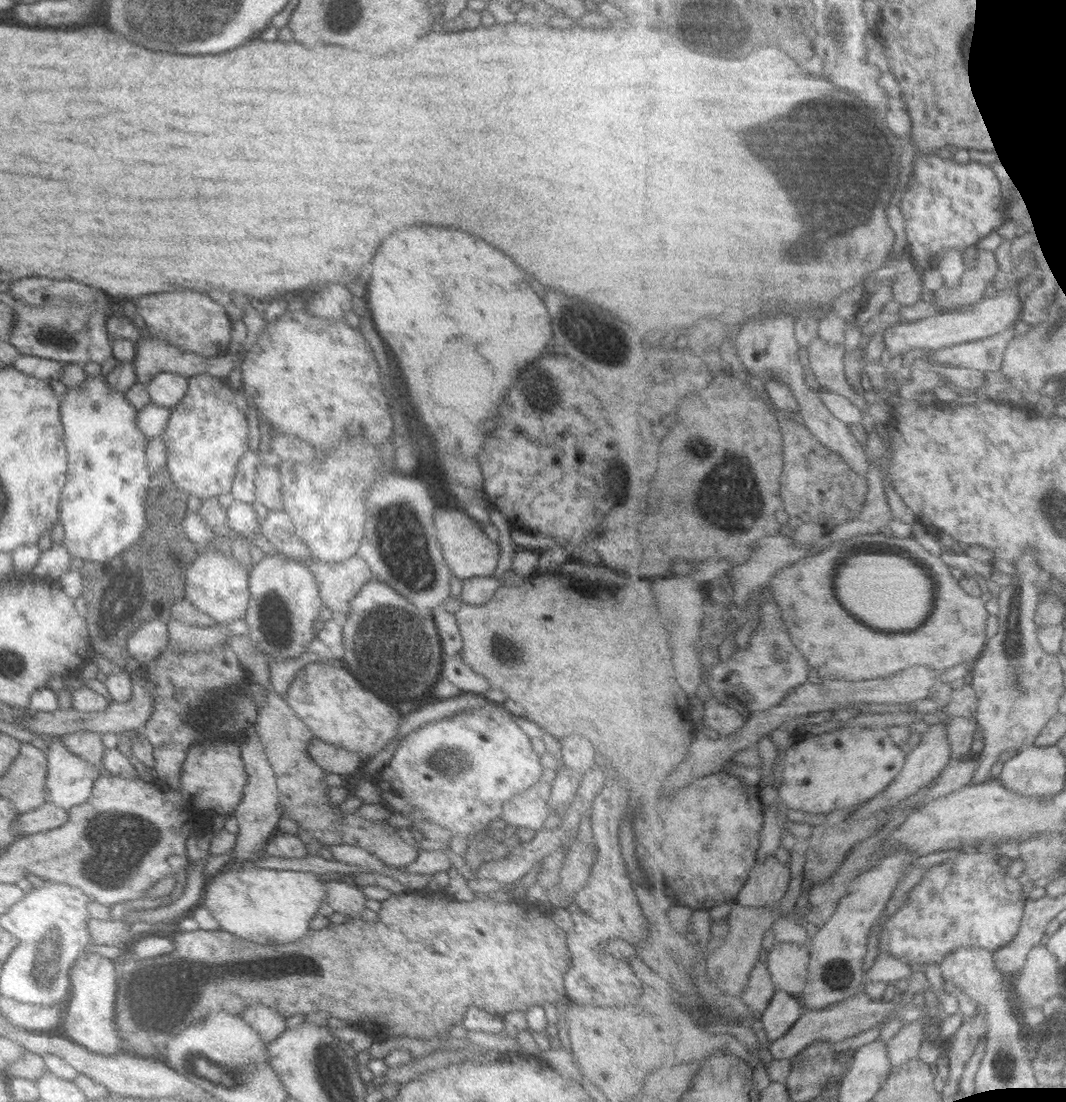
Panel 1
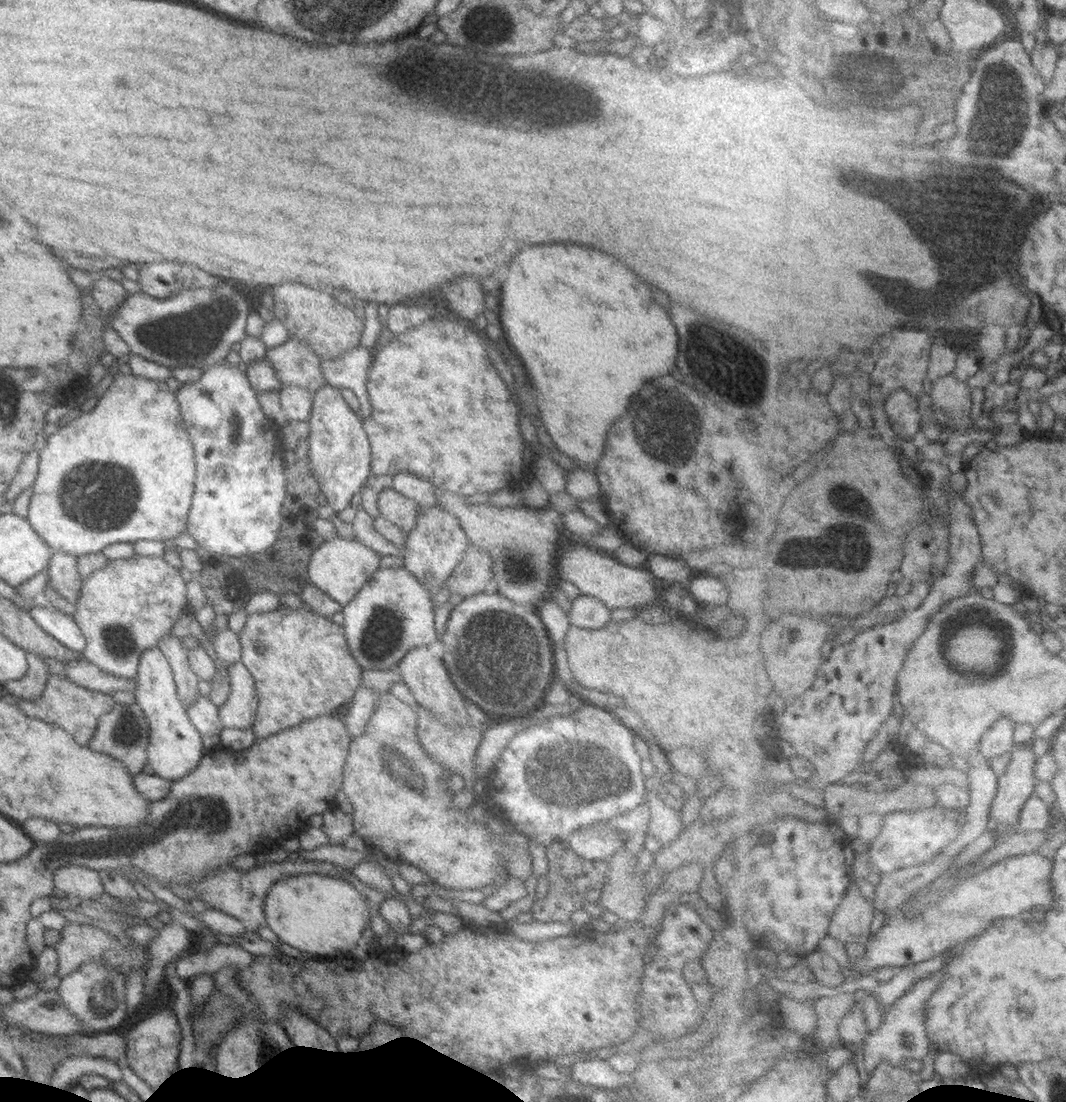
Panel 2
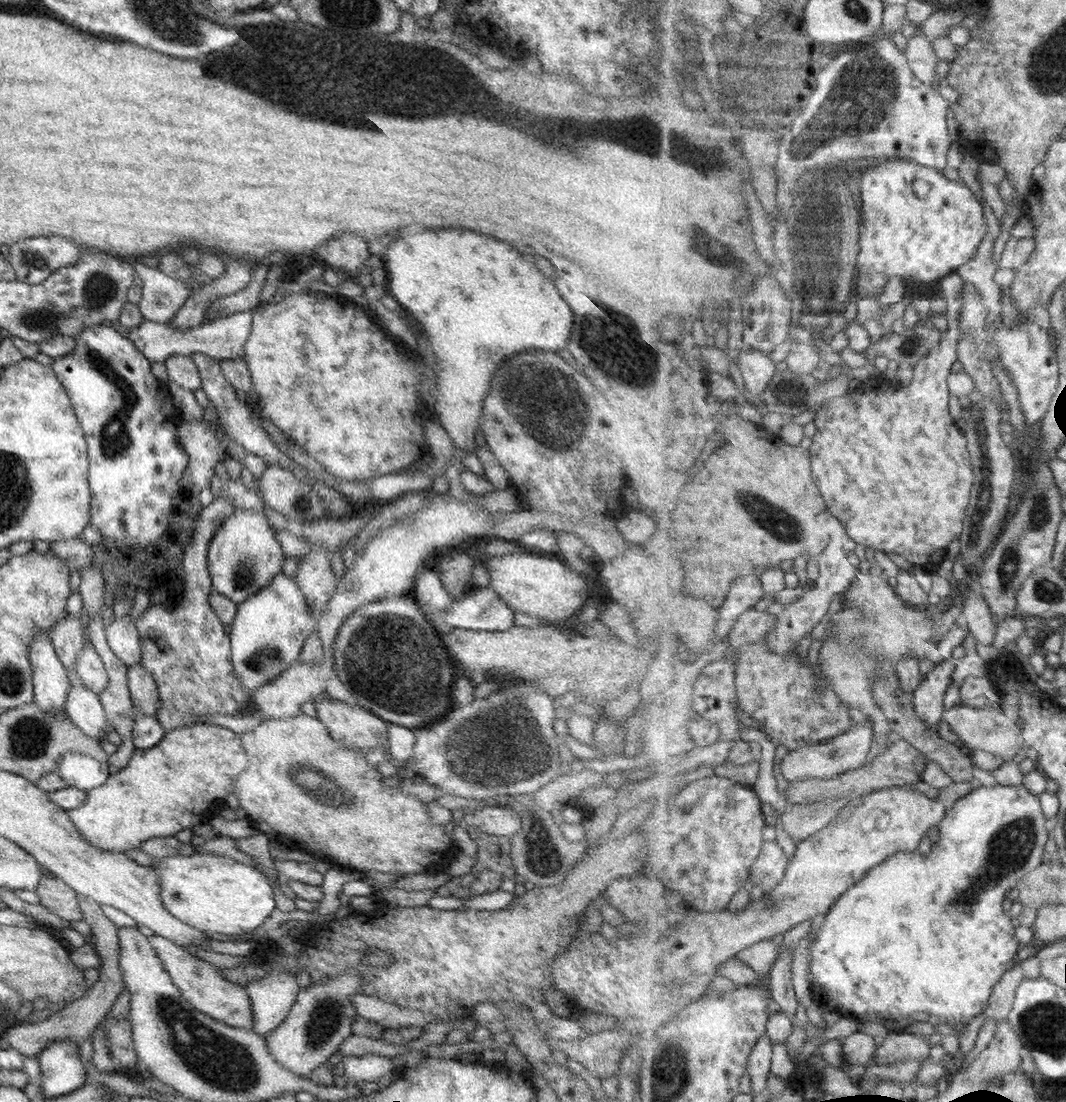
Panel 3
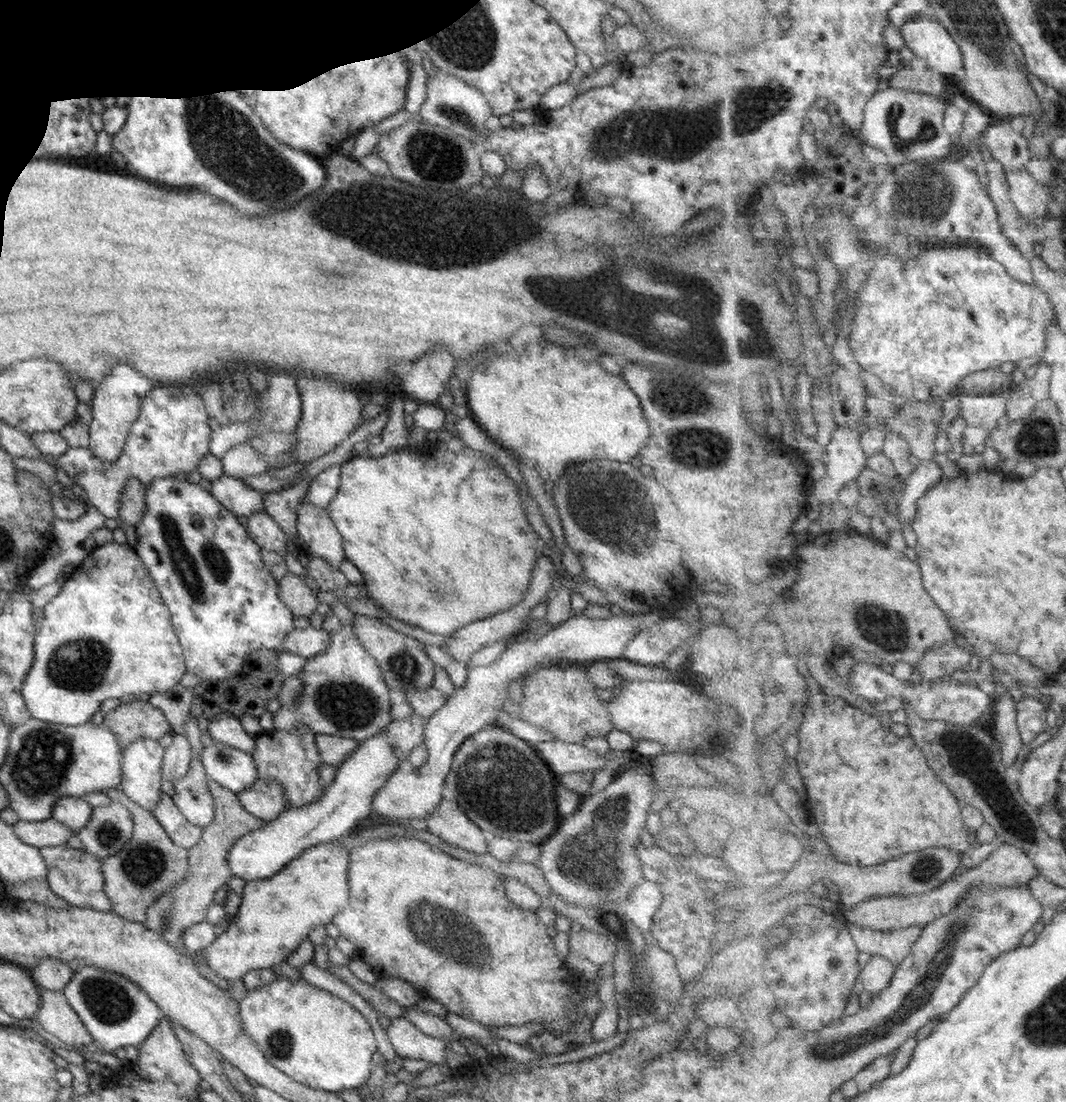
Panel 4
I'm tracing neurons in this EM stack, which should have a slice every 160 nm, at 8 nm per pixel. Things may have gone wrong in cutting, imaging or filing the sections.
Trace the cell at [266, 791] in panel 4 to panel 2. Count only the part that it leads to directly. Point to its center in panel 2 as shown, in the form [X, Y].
[238, 712]

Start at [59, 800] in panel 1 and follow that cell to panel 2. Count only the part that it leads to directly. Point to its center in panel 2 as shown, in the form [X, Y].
[175, 749]

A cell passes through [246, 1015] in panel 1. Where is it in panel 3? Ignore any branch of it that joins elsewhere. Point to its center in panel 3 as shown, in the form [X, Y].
[197, 980]

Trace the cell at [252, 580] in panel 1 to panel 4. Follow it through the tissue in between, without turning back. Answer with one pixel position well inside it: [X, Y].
[261, 855]

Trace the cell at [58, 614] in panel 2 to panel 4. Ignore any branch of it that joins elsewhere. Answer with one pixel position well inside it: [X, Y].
[72, 812]

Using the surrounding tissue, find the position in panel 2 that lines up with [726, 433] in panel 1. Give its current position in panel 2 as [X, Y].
[856, 481]

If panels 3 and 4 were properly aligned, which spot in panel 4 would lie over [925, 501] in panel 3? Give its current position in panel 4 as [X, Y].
[1052, 605]

